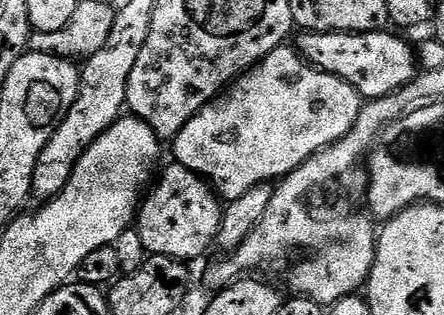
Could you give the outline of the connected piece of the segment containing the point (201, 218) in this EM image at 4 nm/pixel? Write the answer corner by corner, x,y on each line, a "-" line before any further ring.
171,163
157,181
158,177
154,182
155,190
153,185
137,213
141,243
145,243
148,254
191,263
194,257
201,256
207,248
215,245
224,202
204,178
178,163

